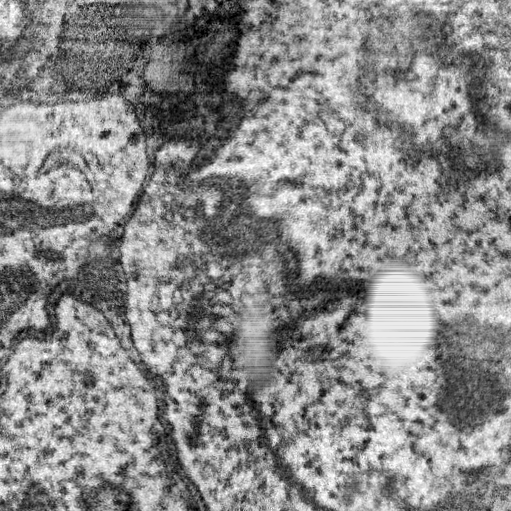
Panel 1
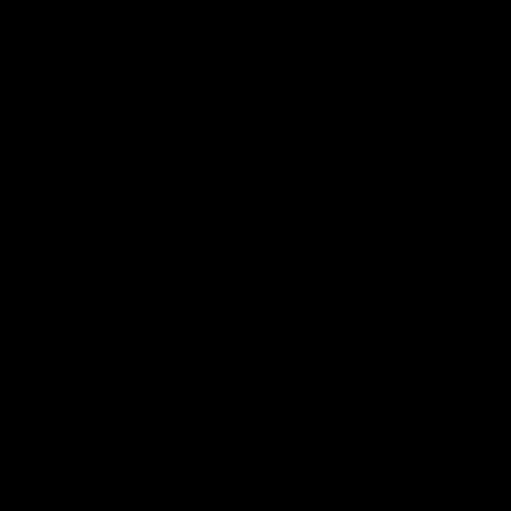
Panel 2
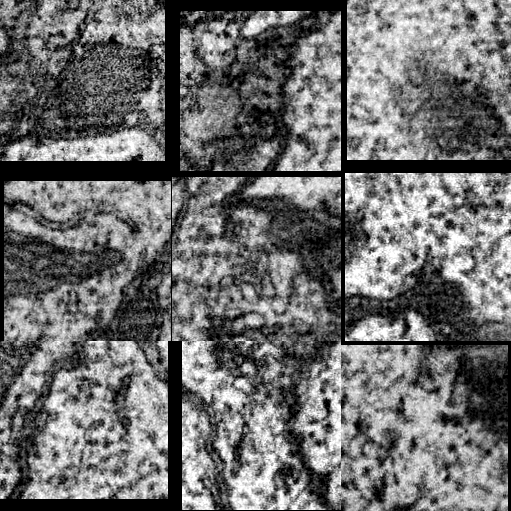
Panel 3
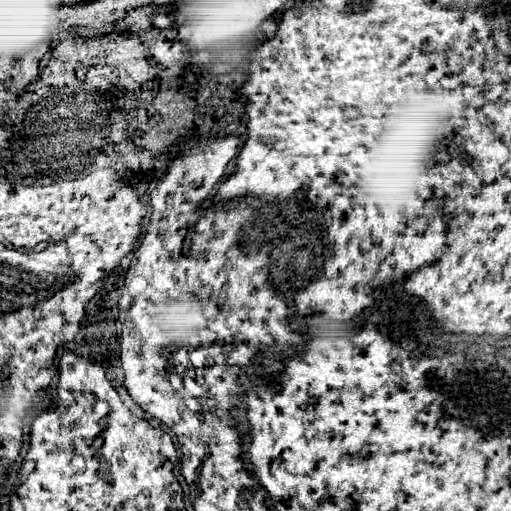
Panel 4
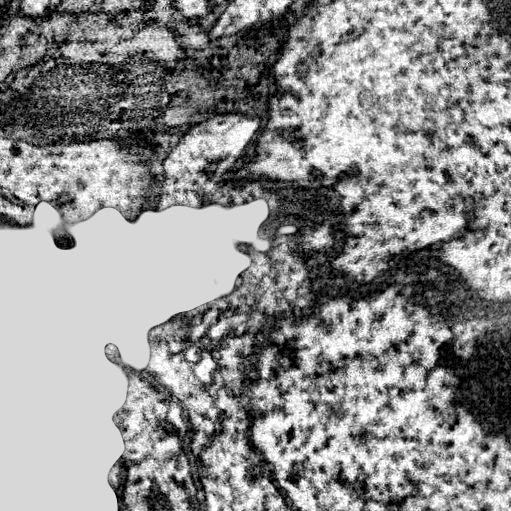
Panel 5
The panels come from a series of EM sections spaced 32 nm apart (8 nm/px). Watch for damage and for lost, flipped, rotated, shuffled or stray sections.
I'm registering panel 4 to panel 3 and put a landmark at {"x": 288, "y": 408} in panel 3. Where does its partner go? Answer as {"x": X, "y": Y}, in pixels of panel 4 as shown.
{"x": 246, "y": 432}

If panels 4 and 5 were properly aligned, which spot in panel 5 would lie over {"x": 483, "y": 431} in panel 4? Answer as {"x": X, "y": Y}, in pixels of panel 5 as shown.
{"x": 492, "y": 424}

